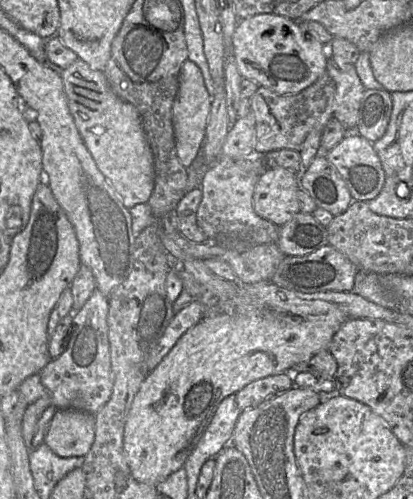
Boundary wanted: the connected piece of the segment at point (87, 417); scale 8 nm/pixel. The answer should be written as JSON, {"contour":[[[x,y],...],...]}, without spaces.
{"contour":[[[72,408],[57,409],[48,425],[43,444],[62,458],[84,457],[94,438],[94,414]]]}

